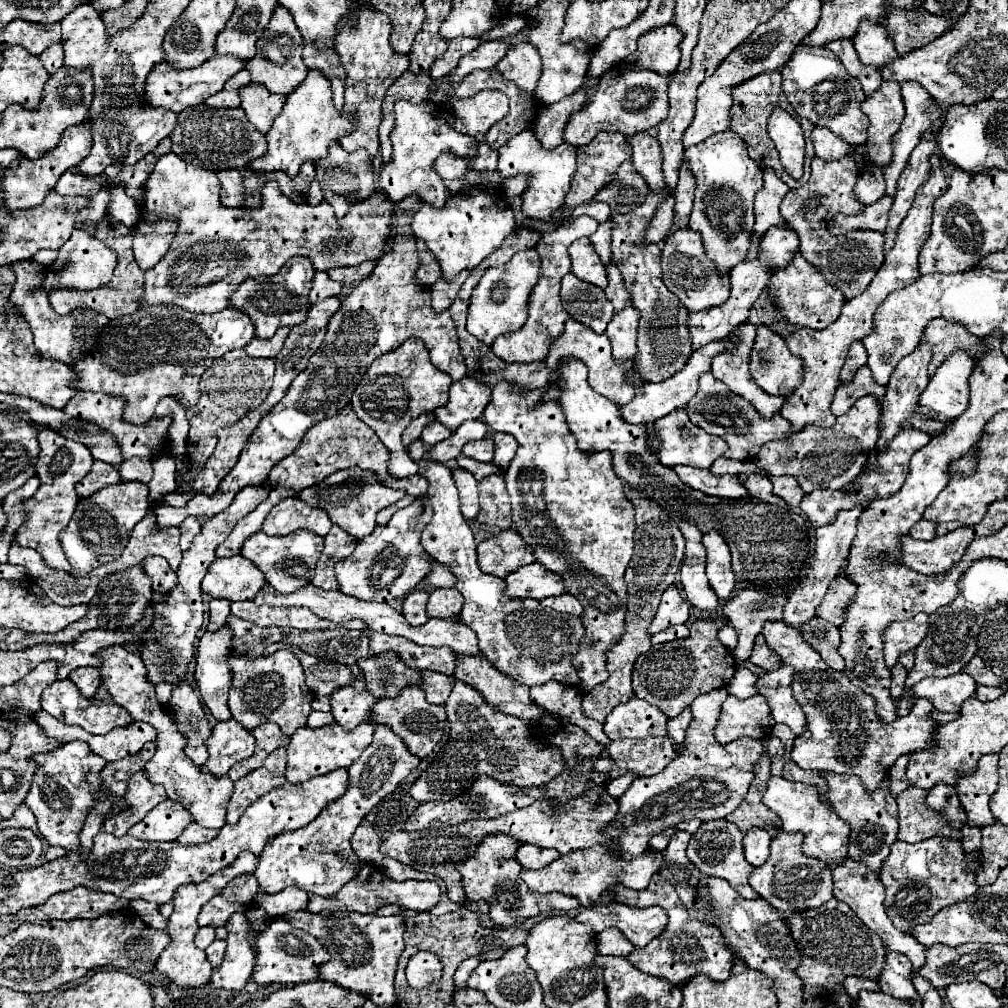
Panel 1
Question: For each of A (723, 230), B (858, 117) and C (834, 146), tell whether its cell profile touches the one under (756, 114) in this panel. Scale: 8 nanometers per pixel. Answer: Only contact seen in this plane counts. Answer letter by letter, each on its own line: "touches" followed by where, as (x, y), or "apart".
A: touches (746, 148)
B: touches (791, 104)
C: touches (812, 142)

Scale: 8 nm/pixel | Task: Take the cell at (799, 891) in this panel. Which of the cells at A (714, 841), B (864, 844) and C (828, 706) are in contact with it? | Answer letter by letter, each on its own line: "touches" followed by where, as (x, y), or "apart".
A: touches (751, 885)
B: apart
C: apart

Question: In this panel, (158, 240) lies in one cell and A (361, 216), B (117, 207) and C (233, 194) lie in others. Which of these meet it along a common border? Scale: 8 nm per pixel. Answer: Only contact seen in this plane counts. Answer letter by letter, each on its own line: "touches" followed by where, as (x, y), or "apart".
A: touches (171, 241)
B: touches (137, 221)
C: apart

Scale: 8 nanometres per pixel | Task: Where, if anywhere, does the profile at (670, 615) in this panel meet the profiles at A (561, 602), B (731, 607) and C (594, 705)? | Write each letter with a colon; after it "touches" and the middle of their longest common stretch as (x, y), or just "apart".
A: apart
B: apart
C: touches (657, 608)

